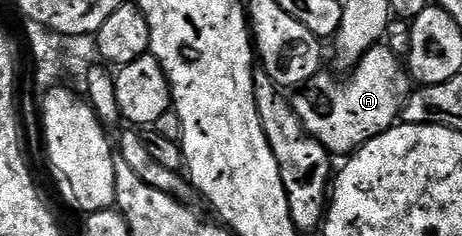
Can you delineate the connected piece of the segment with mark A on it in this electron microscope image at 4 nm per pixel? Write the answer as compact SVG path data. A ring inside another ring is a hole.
M386 45L372 47L345 83L321 73L291 96L292 108L305 129L333 156L351 156L401 118L414 83L402 62Z

